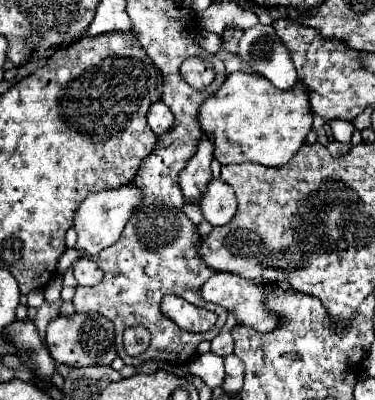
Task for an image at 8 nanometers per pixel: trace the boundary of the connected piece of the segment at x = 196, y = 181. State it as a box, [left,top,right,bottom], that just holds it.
[179,135,213,203]

